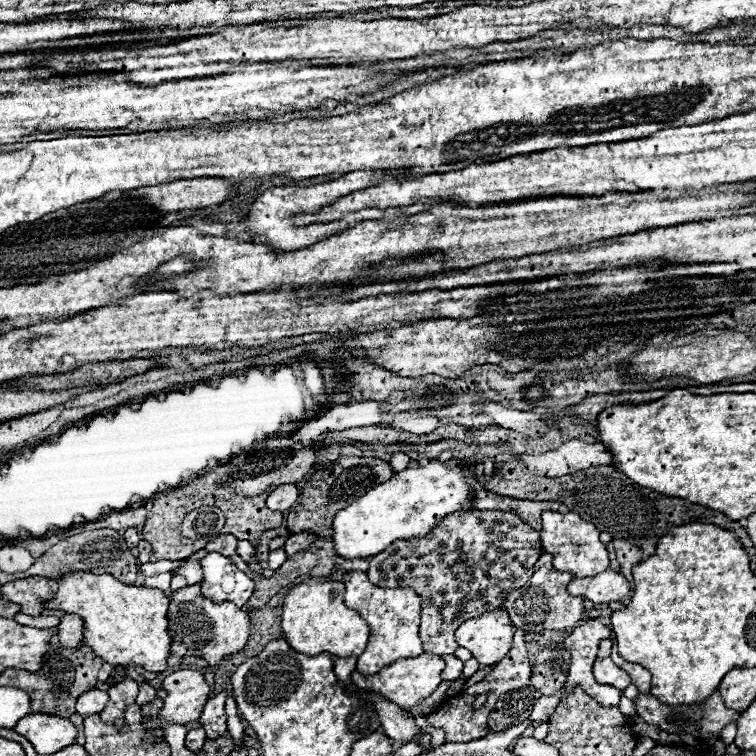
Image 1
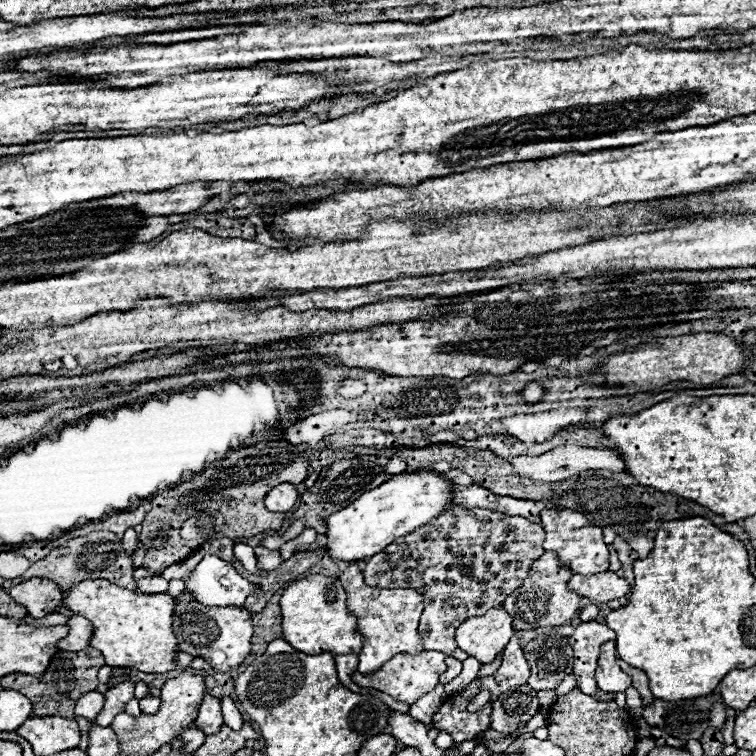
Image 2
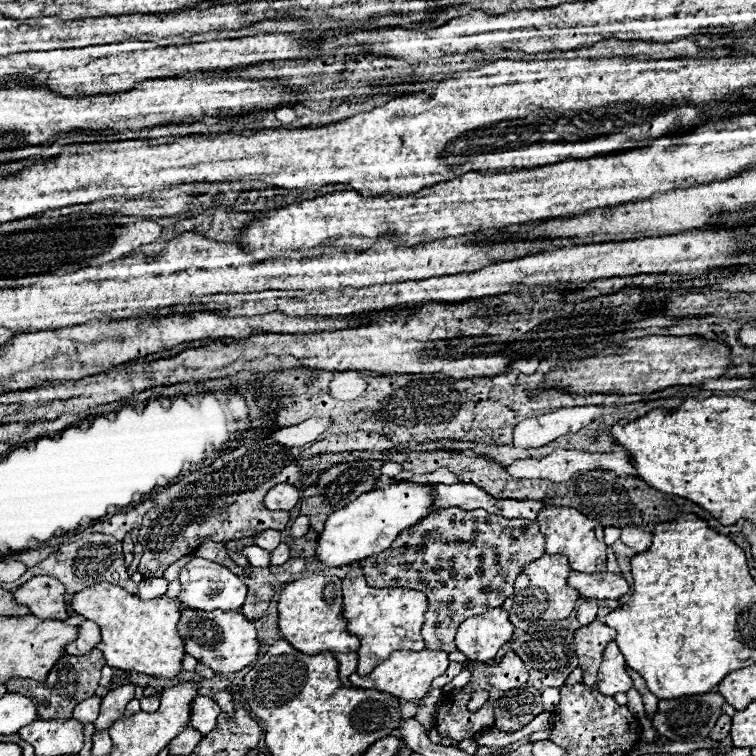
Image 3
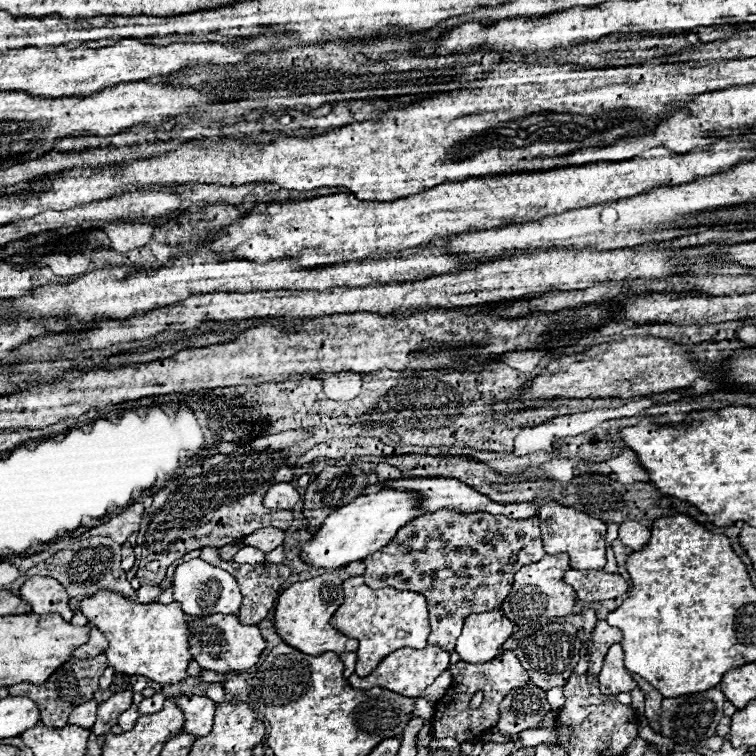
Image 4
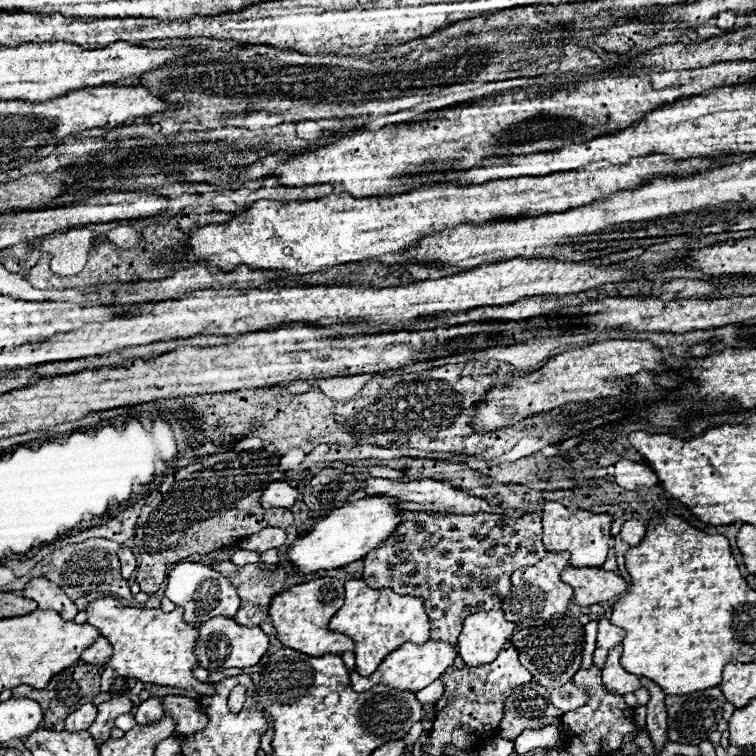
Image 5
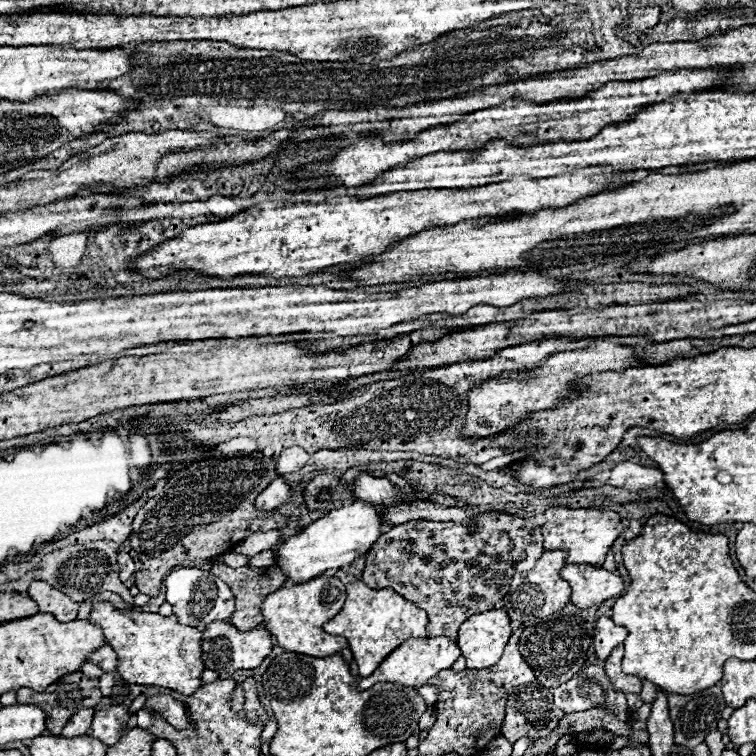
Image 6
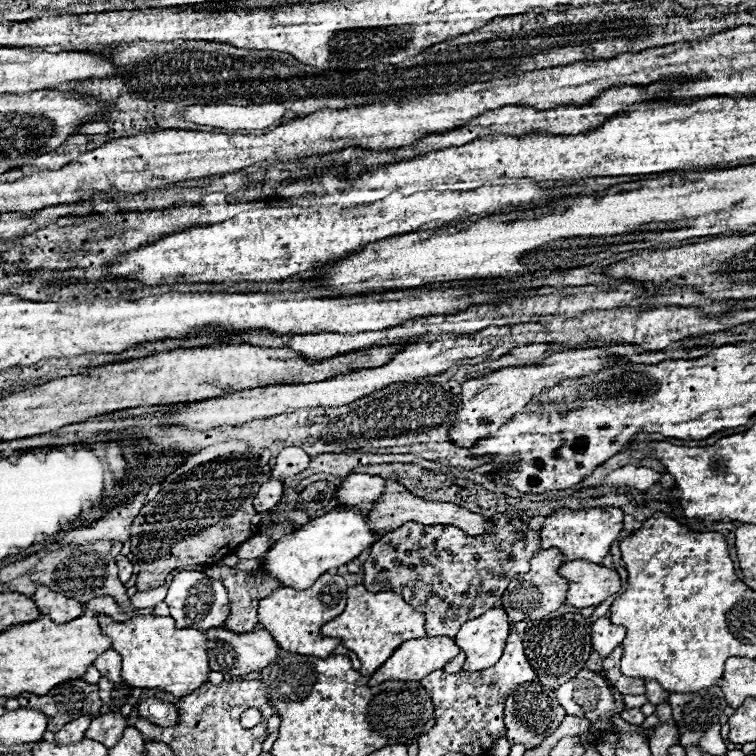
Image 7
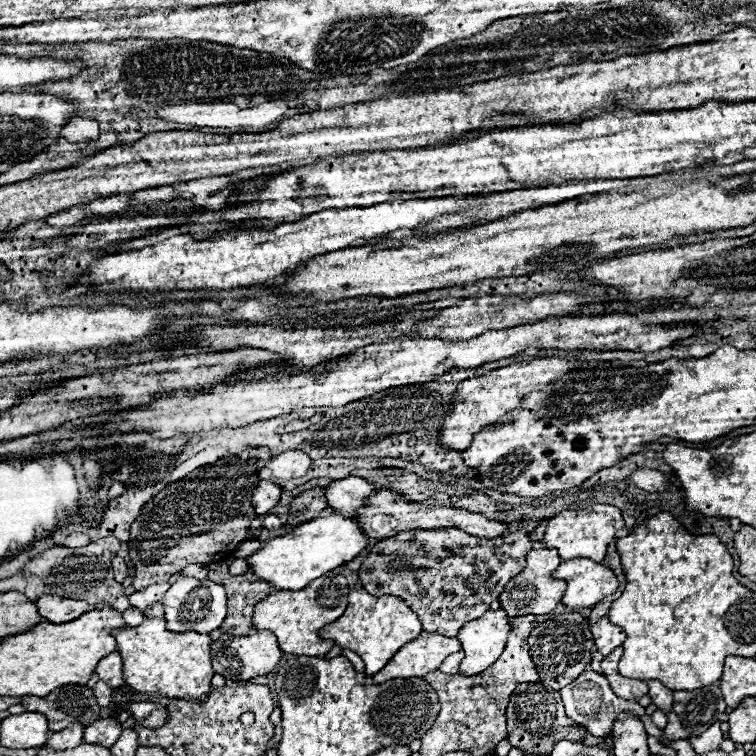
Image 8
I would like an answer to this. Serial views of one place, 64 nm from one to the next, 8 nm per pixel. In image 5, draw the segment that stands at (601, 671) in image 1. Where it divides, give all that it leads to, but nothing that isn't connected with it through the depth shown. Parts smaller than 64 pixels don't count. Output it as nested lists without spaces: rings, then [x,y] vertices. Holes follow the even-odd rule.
[[[622,644],[614,646],[606,658],[606,664],[602,668],[602,680],[604,680],[604,688],[608,692],[614,694],[628,694],[628,692],[636,692],[640,688],[640,680],[634,674],[628,674],[622,666],[620,666],[620,656],[622,656]]]

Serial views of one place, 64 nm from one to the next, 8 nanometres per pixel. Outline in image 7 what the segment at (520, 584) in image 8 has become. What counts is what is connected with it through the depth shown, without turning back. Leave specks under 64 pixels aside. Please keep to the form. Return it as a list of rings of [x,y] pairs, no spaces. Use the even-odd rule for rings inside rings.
[[[556,548],[550,550],[540,550],[536,556],[530,560],[530,572],[514,576],[502,596],[502,608],[508,612],[508,618],[512,622],[520,620],[538,620],[548,616],[550,612],[558,610],[566,602],[566,592],[568,592],[568,580],[558,576],[558,568],[562,566],[562,554]]]

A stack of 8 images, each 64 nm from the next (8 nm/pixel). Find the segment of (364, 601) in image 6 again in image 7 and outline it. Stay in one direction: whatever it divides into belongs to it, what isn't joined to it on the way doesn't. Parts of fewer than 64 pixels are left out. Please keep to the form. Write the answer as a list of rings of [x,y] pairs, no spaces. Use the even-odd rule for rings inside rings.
[[[362,584],[348,588],[348,604],[346,610],[332,620],[330,624],[322,626],[322,634],[330,638],[338,638],[348,650],[352,650],[362,662],[362,674],[372,676],[392,652],[406,640],[426,636],[424,630],[424,614],[416,612],[410,604],[402,600],[400,594],[394,592],[368,592]]]

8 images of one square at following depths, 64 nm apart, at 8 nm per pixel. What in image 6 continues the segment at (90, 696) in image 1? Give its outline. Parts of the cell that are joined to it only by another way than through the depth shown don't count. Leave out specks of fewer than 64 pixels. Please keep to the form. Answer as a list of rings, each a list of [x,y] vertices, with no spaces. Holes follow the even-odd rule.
[[[82,708],[78,714],[74,714],[74,716],[68,720],[68,724],[62,728],[62,732],[60,732],[58,736],[68,736],[68,738],[72,738],[72,736],[82,736],[82,734],[86,734],[86,730],[88,730],[90,724],[92,724],[92,718],[94,718],[94,710],[92,710],[92,708]]]

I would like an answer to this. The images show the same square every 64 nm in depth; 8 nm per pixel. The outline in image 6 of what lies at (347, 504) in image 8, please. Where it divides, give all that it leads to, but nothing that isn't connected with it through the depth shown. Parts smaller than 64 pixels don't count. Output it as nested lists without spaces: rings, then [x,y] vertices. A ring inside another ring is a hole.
[[[358,474],[352,482],[352,498],[354,500],[368,500],[368,504],[390,504],[396,498],[394,486],[386,478],[376,478],[372,474]]]

